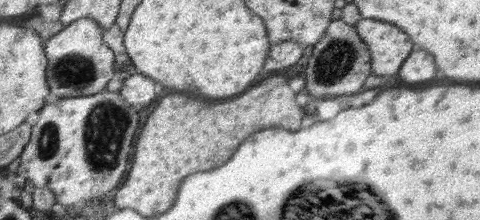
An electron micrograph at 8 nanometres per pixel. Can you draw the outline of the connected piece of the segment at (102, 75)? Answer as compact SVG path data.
M81 18L46 43L50 57L51 95L48 104L75 96L104 93L115 77L115 51L106 42L106 28L93 18Z

